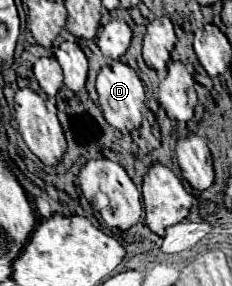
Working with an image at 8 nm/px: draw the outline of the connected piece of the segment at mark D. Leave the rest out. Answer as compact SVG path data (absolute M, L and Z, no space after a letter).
M110 61L106 67L100 69L96 77L96 91L98 91L98 105L102 109L102 115L114 129L118 129L120 133L132 133L134 129L140 127L146 113L146 93L140 77L132 67L120 61Z

